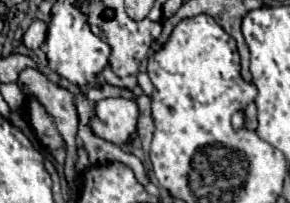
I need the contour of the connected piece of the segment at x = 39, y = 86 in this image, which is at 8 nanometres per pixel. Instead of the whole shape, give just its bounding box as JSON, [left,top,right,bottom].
[18,68,78,182]

